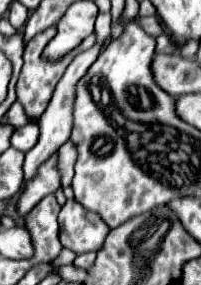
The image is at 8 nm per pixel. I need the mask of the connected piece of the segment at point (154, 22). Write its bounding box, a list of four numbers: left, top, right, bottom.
[134,16,164,37]

